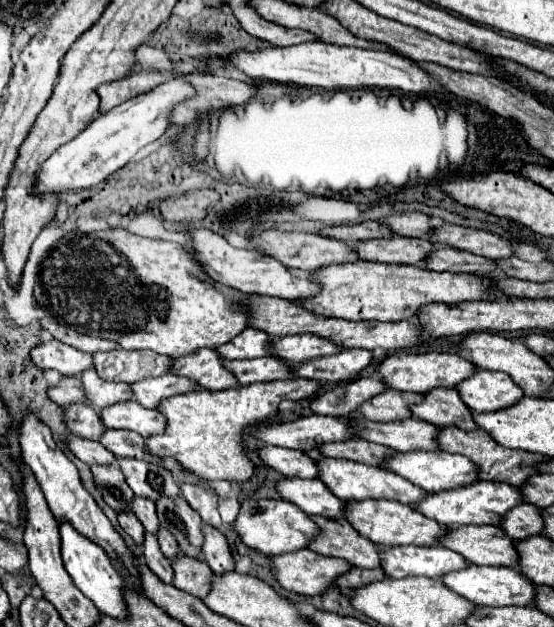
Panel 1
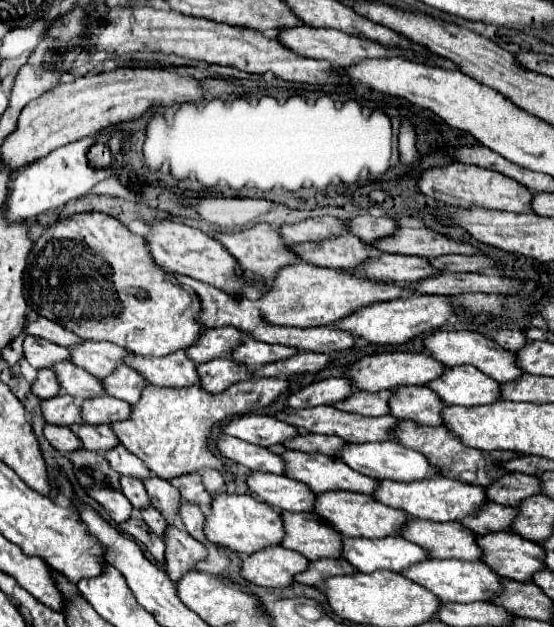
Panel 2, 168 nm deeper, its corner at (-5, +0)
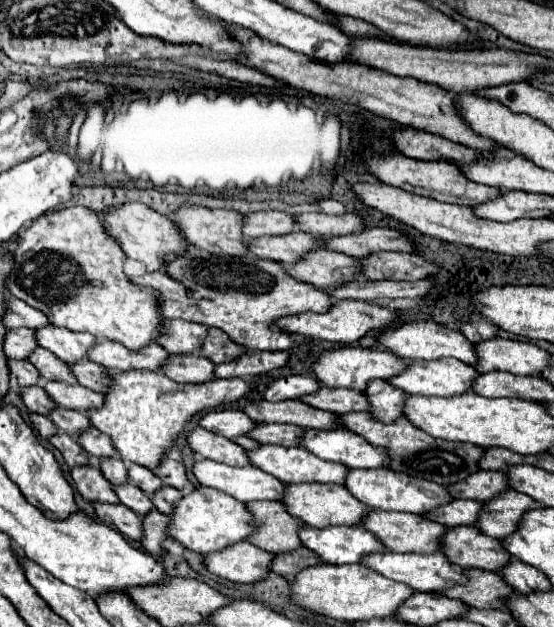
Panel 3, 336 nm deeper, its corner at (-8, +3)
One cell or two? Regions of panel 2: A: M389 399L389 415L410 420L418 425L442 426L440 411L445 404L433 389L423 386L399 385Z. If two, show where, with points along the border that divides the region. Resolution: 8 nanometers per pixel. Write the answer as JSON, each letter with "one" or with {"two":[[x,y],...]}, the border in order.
{"A":"one"}

